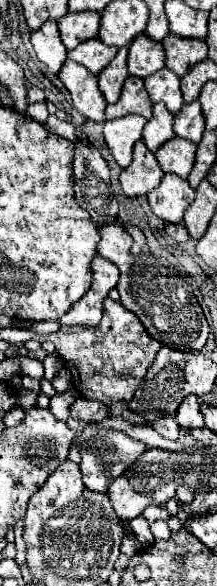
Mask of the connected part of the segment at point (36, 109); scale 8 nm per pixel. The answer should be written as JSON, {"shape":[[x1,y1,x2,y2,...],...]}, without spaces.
{"shape":[[37,102,37,104,29,104,29,110,27,110,27,114,31,116,31,118,35,118,39,124,45,124,45,120,47,120,47,116,49,116,49,112,47,112,47,106,45,106,45,102]]}

